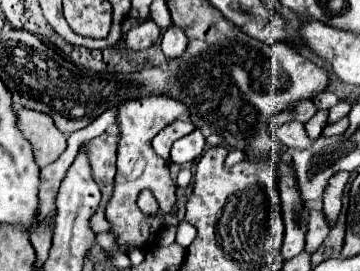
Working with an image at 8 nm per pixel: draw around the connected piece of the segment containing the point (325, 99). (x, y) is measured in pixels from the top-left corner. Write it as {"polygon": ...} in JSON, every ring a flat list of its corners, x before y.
{"polygon":[[322,92,322,94,314,96,312,102,316,104,316,108,332,108,334,104,338,104,338,98,332,92]]}

